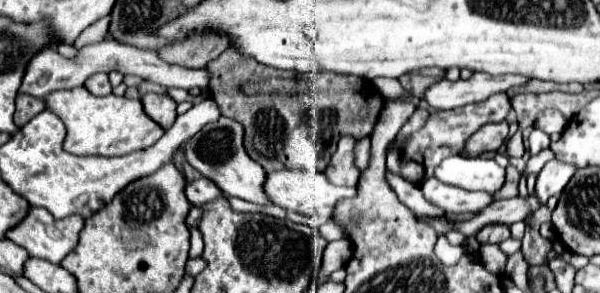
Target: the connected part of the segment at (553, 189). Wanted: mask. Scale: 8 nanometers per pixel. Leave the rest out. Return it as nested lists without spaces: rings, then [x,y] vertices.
[[[558,158],[550,160],[542,172],[538,174],[538,180],[536,180],[536,196],[542,204],[546,204],[546,200],[550,196],[560,196],[564,186],[570,182],[570,178],[574,176],[578,168],[572,166],[570,162],[560,162]]]

